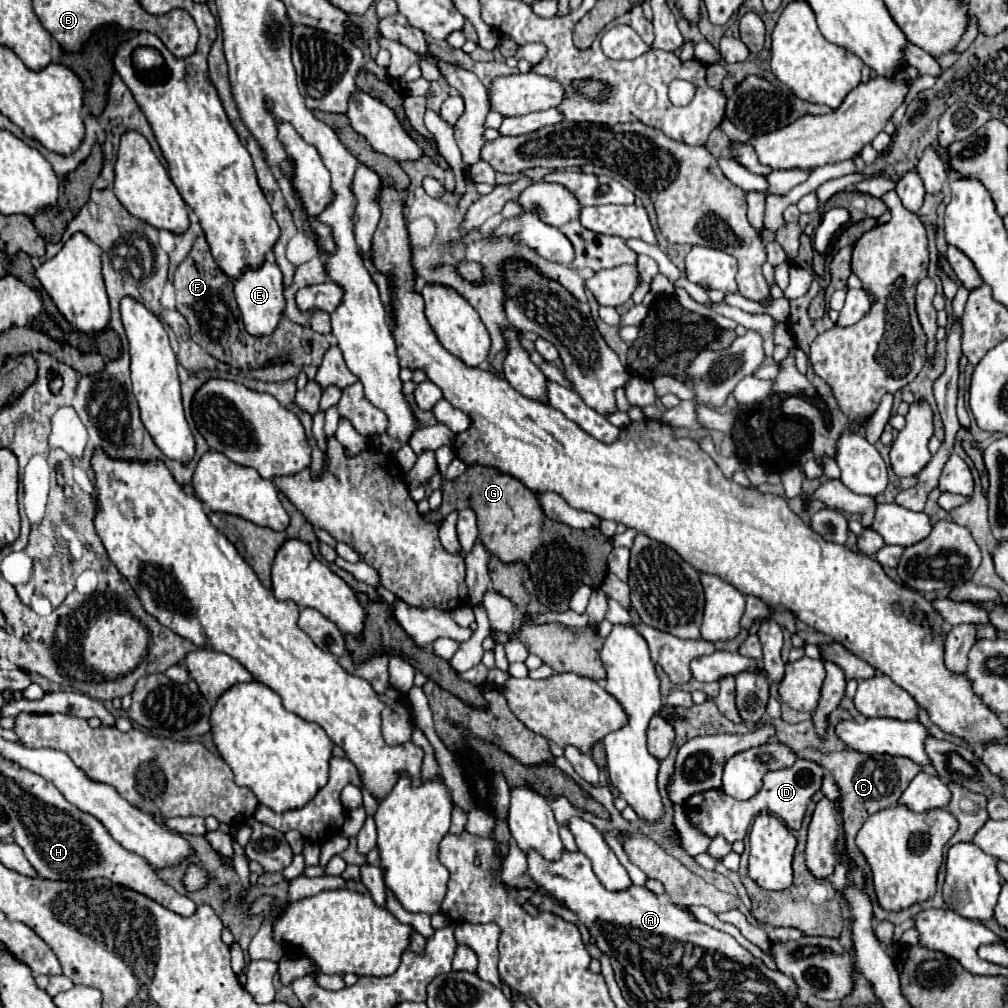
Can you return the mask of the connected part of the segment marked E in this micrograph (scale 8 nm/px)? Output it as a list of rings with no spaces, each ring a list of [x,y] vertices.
[[[264,260],[258,268],[246,268],[238,278],[234,278],[234,296],[244,318],[244,326],[252,336],[272,334],[280,320],[280,314],[284,312],[282,292],[284,292],[282,272],[278,264],[272,260]]]

